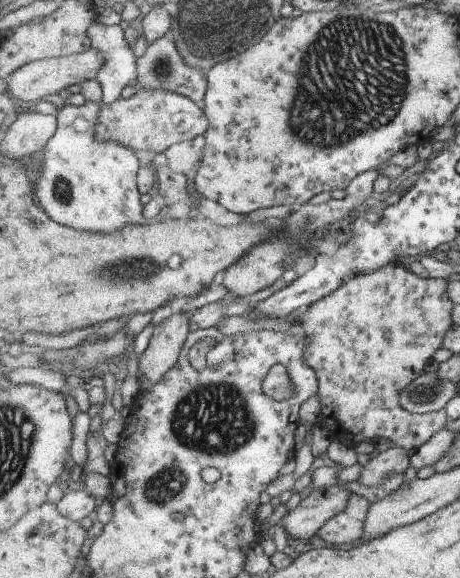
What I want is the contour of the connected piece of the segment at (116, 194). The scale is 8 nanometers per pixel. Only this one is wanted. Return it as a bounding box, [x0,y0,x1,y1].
[33,102,152,235]

